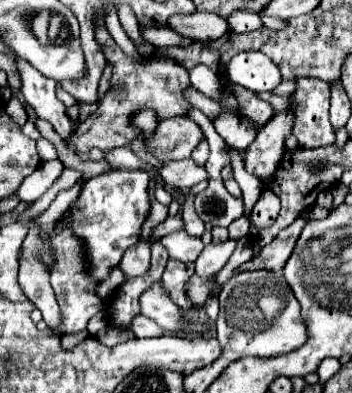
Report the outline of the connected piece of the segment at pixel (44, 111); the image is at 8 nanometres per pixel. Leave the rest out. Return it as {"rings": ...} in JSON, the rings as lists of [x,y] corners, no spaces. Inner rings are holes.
{"rings":[[[19,57],[17,59],[17,67],[23,79],[23,87],[21,93],[25,97],[25,101],[35,109],[39,119],[45,119],[53,125],[53,129],[61,135],[61,139],[69,139],[71,133],[75,131],[75,121],[69,119],[69,115],[65,113],[65,105],[57,99],[55,89],[57,83],[45,75],[41,75],[39,71],[35,71],[29,63],[23,63]]]}

